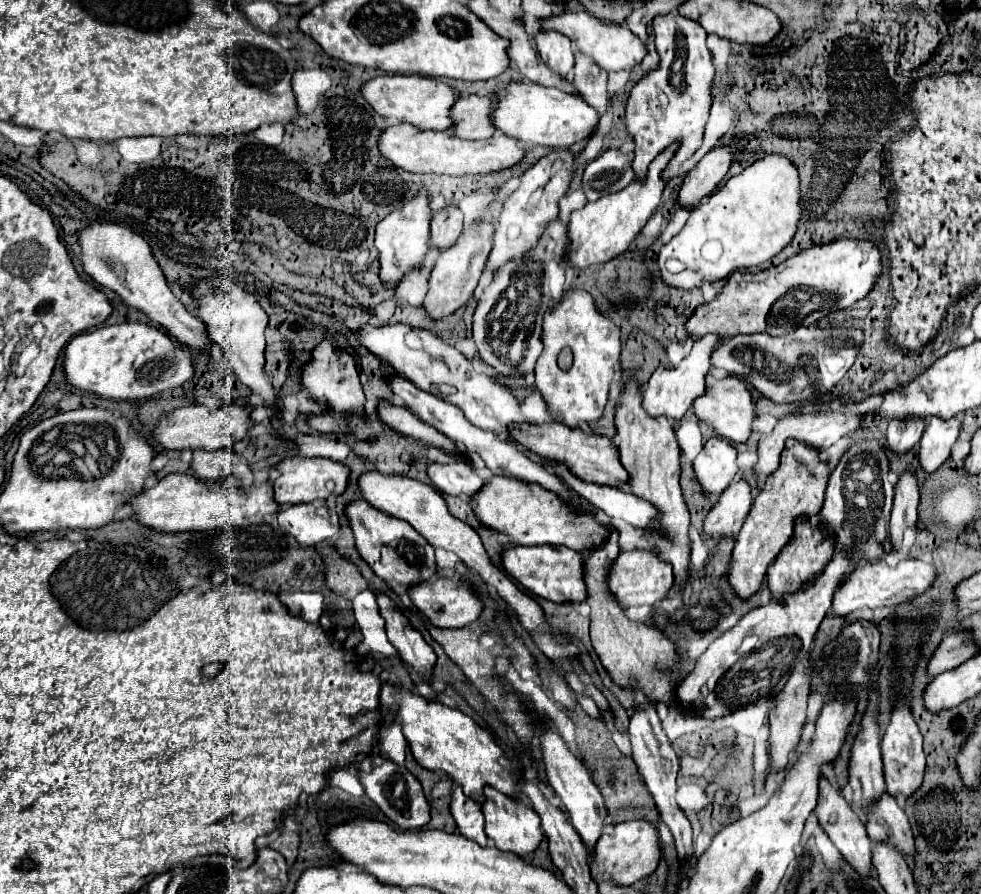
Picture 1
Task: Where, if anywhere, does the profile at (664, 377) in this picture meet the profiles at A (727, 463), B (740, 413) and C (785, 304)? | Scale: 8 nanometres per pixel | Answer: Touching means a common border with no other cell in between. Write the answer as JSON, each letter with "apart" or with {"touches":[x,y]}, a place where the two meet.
{"A":"apart","B":{"touches":[702,391]},"C":{"touches":[709,333]}}

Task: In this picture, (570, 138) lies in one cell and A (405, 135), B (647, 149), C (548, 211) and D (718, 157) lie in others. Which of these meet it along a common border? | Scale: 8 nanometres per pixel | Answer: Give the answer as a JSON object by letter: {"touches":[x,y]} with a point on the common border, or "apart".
{"A":{"touches":[512,138]},"B":"apart","C":{"touches":[562,148]},"D":"apart"}

